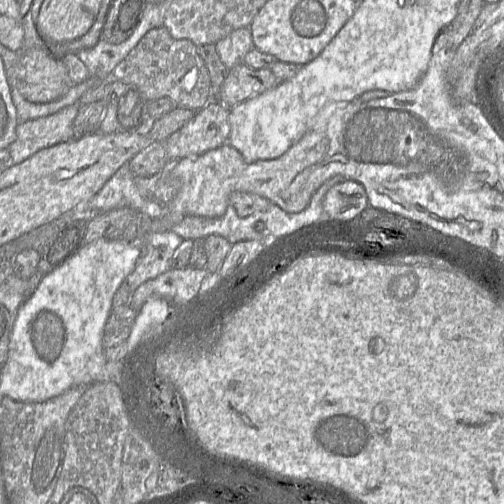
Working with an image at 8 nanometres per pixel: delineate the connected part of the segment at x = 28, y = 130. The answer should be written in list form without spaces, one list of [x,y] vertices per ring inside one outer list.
[[[78,101],[54,114],[19,123],[16,138],[8,147],[11,164],[22,163],[44,148],[76,139],[73,123],[79,108]]]

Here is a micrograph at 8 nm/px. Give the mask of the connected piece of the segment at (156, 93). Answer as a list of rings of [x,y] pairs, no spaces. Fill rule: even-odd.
[[[161,26],[158,28],[153,28],[149,30],[137,43],[137,45],[129,52],[129,54],[114,68],[111,73],[111,79],[116,79],[117,81],[121,81],[126,84],[135,85],[139,91],[144,95],[145,99],[148,101],[157,100],[160,98],[168,98],[174,101],[177,107],[189,108],[194,111],[199,111],[203,107],[205,107],[212,100],[212,89],[211,89],[211,81],[209,77],[208,70],[205,66],[205,63],[198,52],[198,46],[186,39],[176,39],[172,37],[169,31]]]

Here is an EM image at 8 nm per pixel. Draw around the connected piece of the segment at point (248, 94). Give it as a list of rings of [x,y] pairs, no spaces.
[[[239,64],[231,69],[222,84],[218,102],[232,108],[279,84],[270,69],[257,69]]]

